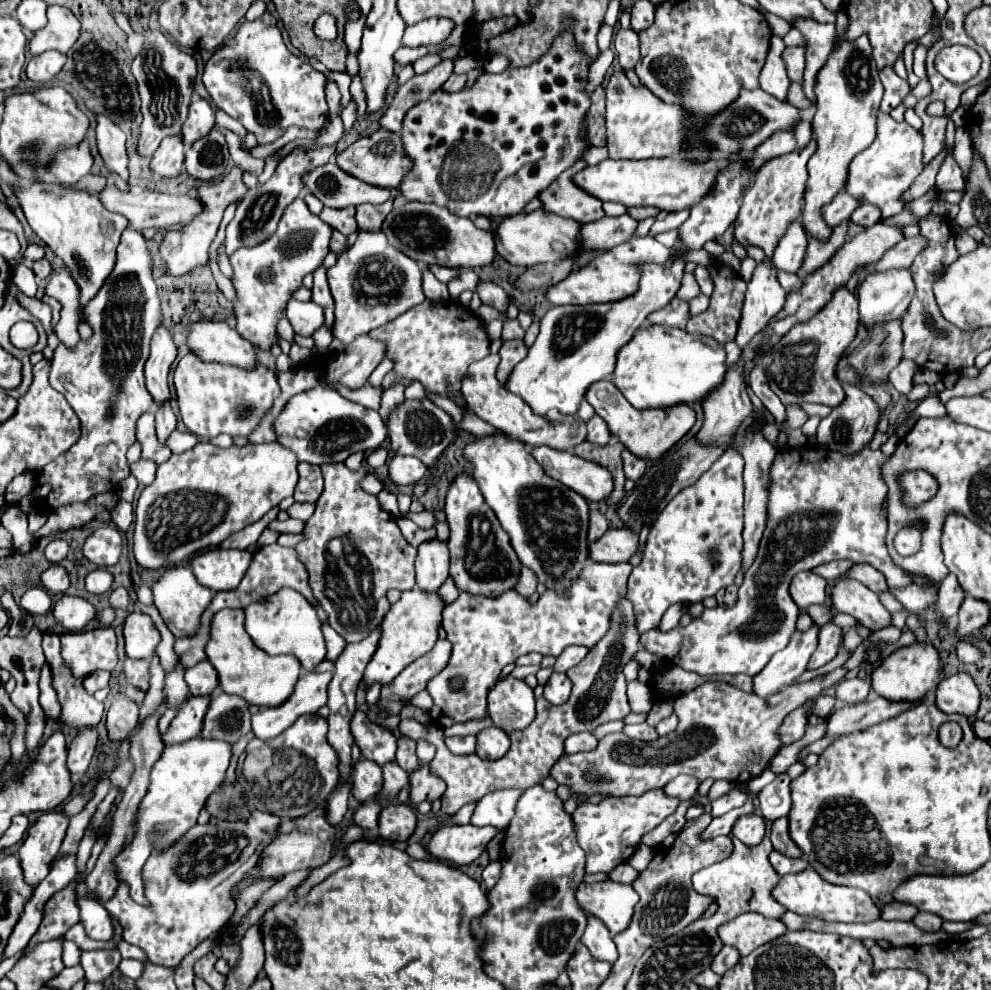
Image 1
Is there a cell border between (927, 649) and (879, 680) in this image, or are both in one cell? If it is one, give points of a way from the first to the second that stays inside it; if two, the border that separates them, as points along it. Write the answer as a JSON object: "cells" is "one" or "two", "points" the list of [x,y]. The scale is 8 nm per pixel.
{"cells":"one","points":[[916,674]]}

